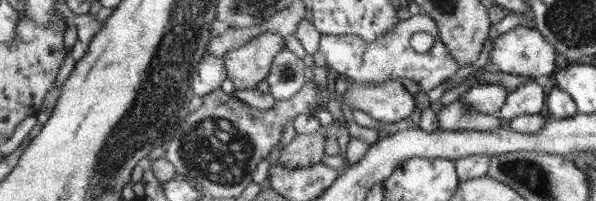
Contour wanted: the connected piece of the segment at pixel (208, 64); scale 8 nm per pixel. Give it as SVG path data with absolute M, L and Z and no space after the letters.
M206 53L194 68L194 78L191 82L194 95L202 98L220 88L227 72L223 58Z

